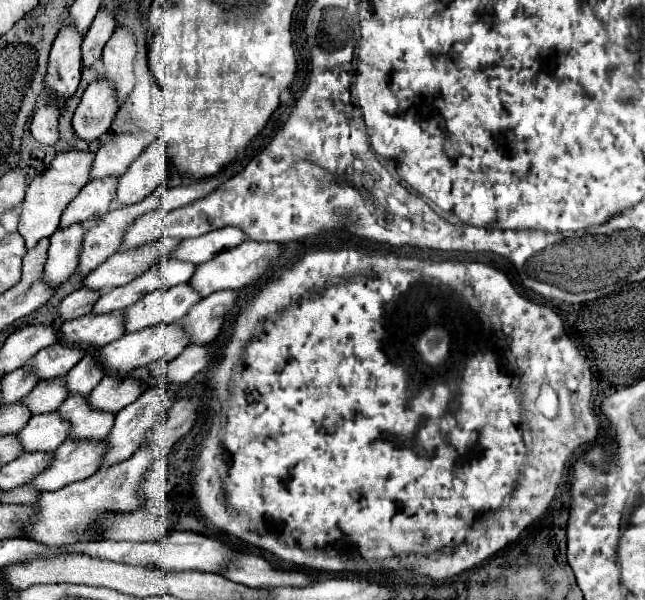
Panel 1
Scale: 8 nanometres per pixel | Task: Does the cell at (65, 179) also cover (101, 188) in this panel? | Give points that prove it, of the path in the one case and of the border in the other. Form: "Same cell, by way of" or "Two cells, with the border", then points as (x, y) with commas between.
Two cells, with the border (59, 228), (64, 209), (80, 193), (82, 187), (91, 180)

